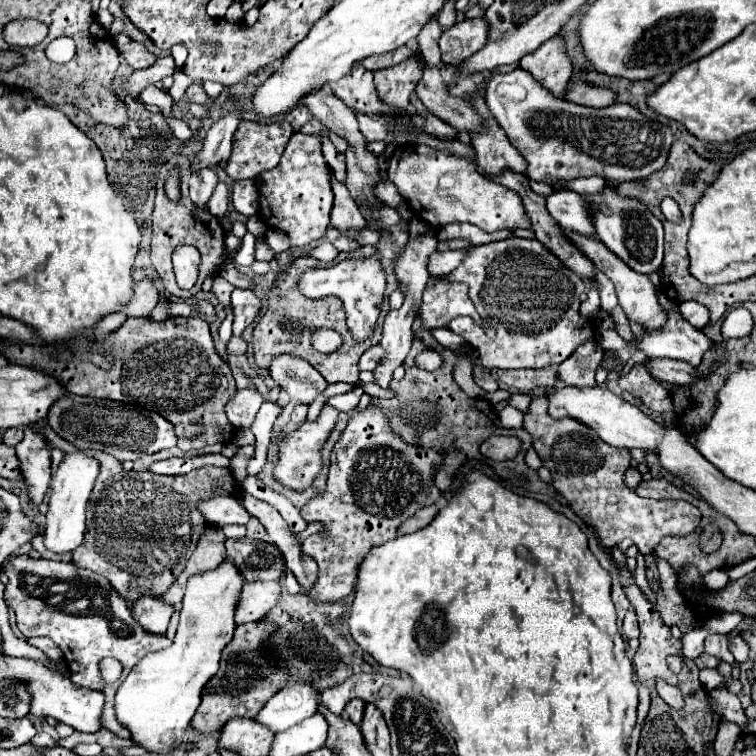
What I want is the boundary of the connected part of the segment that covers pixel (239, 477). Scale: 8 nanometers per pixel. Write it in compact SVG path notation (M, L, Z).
M246 446L246 448L240 448L232 458L230 458L230 472L236 476L236 482L242 484L246 478L248 478L248 462L250 458L254 456L254 446Z

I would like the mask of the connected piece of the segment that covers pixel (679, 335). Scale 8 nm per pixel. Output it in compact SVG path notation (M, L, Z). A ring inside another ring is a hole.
M672 310L668 324L660 330L644 332L638 348L646 352L648 358L672 358L700 366L704 354L712 350L714 344L702 330L690 326L678 310Z

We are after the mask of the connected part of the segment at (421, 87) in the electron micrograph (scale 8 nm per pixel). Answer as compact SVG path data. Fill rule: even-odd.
M426 68L422 80L418 82L416 94L434 116L452 128L466 132L480 128L480 116L474 112L474 108L466 100L452 96L442 74L434 72L434 68Z

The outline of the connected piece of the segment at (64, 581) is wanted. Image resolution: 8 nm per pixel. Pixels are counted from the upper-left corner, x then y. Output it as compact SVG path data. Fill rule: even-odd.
M28 554L16 556L4 564L2 570L10 580L4 590L6 604L16 612L18 630L26 636L48 636L64 652L64 660L70 670L70 678L76 686L102 690L106 696L106 708L102 714L102 728L116 732L120 738L132 738L130 730L124 728L114 712L114 694L124 676L132 670L138 660L146 654L168 648L172 642L166 636L150 636L138 628L126 602L114 592L110 582L96 576L90 570L78 568L72 562L34 560ZM104 656L112 656L122 662L124 672L112 686L104 686L98 674L98 662Z

